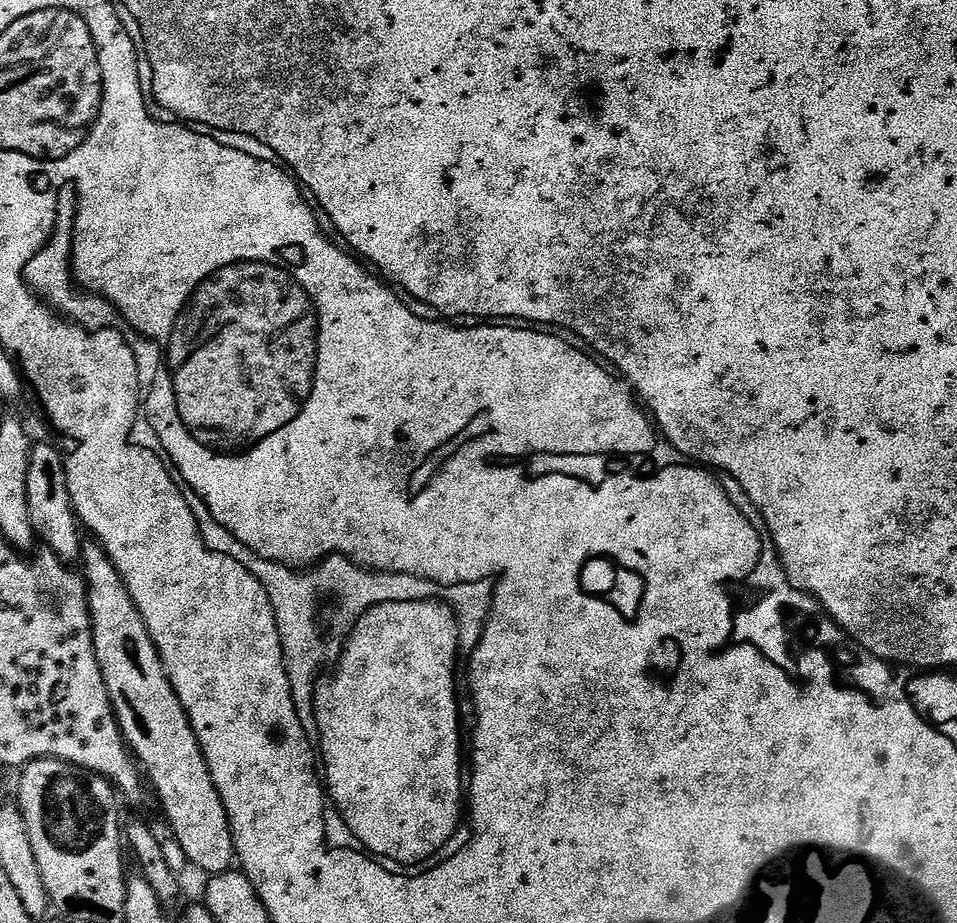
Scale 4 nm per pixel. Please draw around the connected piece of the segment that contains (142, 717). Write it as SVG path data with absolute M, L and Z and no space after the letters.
M85 539L80 549L80 560L84 564L84 582L88 586L98 666L124 739L146 773L151 791L152 788L156 791L160 808L176 835L176 844L184 851L185 861L200 867L211 877L229 871L236 860L236 847L226 806L214 786L186 710L182 702L178 702L174 686L170 686L170 678L162 666L146 622L102 545L95 539Z

